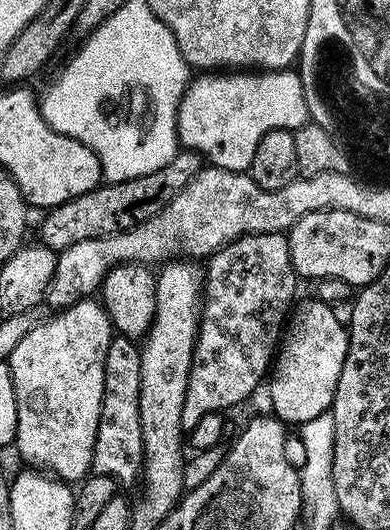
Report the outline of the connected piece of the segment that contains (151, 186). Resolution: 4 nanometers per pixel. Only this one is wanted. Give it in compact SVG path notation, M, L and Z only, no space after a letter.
M180 149L175 152L169 165L153 173L145 173L145 177L133 177L129 181L116 183L104 182L89 193L81 193L61 205L50 208L44 214L47 216L39 223L38 242L58 253L69 245L77 245L77 241L89 241L97 237L116 235L122 231L132 231L137 225L149 221L149 217L161 213L161 209L165 209L165 205L169 205L169 201L177 197L177 193L181 193L181 189L185 189L185 185L189 185L189 181L193 181L193 177L197 177L197 173L203 170L204 166L202 155Z

